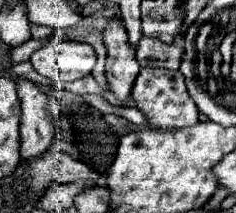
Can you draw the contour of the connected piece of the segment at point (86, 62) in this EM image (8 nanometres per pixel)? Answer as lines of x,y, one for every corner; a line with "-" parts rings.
51,40
35,50
29,60
41,76
51,78
57,84
67,84
91,74
97,54
89,44

